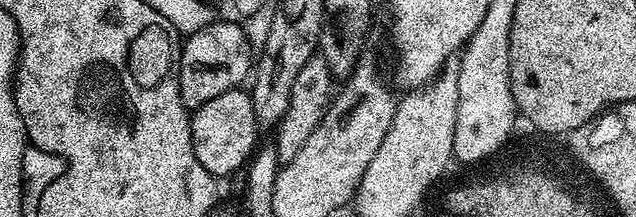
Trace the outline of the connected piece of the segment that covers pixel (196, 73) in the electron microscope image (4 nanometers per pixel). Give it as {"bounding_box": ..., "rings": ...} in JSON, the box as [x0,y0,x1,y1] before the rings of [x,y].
{"bounding_box":[177,18,255,108],"rings":[[[217,18],[197,32],[188,33],[181,45],[181,66],[177,69],[177,81],[186,108],[198,108],[203,102],[211,102],[211,98],[219,98],[219,94],[227,90],[242,87],[254,68],[255,52],[253,56],[249,36],[239,25]]]}

